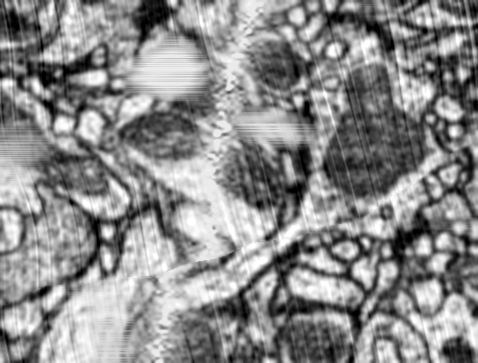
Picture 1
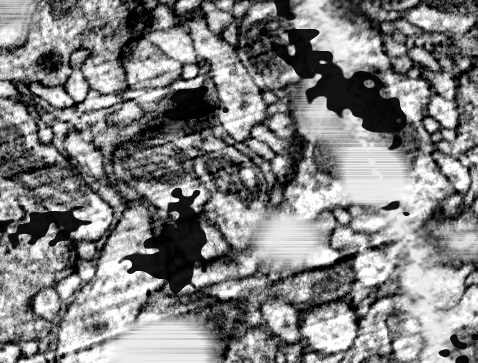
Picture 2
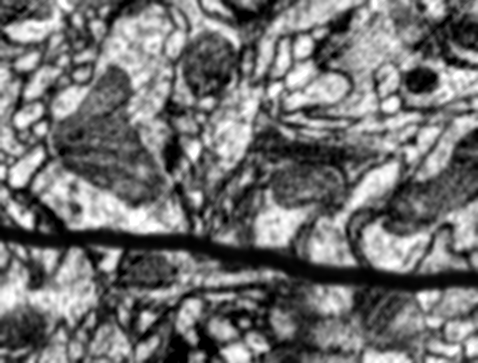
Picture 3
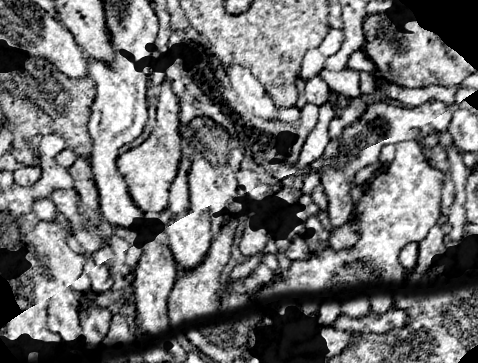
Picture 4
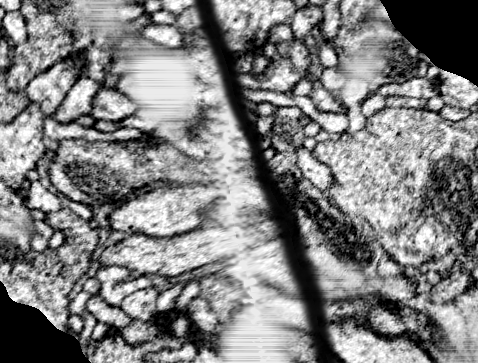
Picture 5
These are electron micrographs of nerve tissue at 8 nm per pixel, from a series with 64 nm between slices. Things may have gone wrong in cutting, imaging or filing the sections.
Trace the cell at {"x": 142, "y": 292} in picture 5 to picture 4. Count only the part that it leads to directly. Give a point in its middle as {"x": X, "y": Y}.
{"x": 93, "y": 323}

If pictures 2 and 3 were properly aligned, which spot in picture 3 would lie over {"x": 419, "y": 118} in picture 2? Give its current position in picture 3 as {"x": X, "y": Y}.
{"x": 52, "y": 120}

